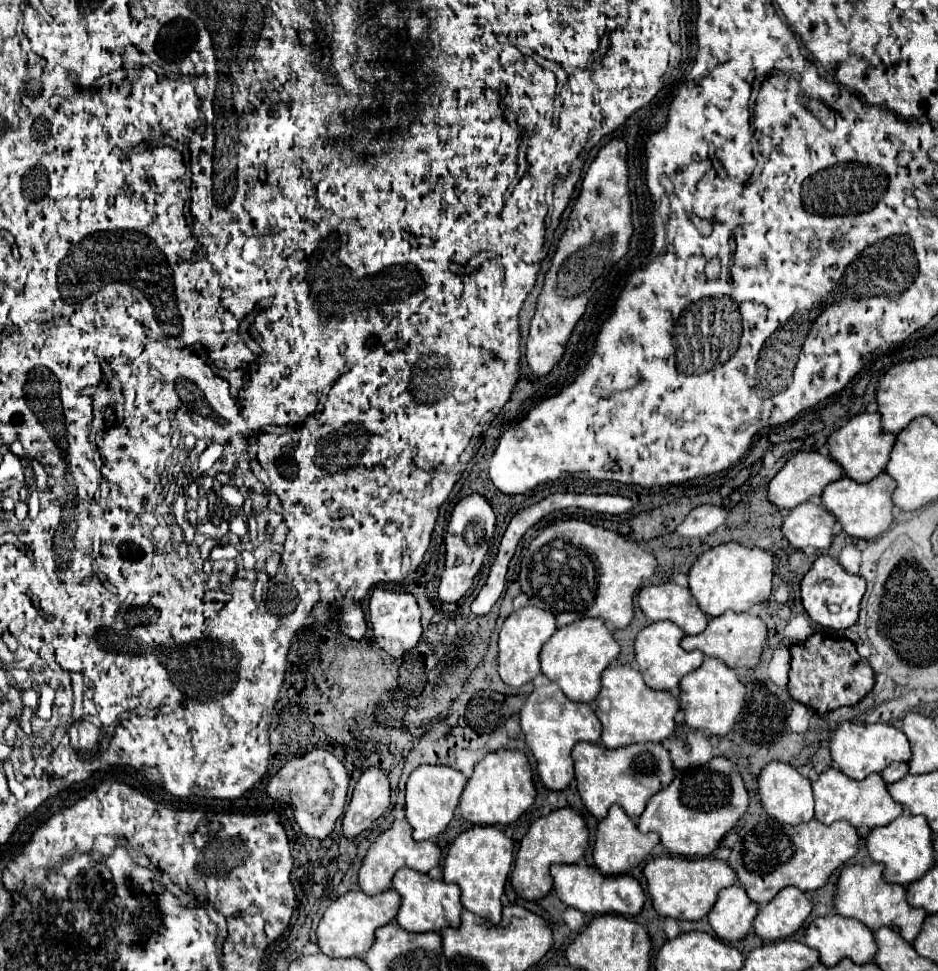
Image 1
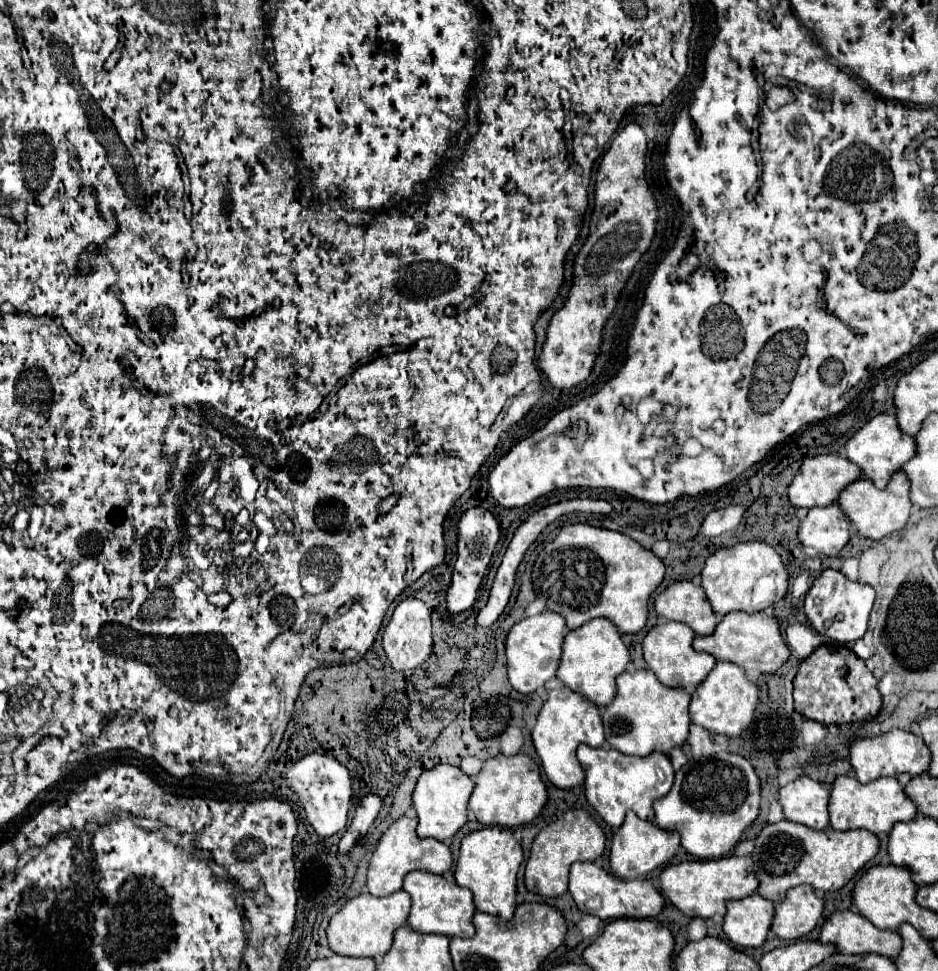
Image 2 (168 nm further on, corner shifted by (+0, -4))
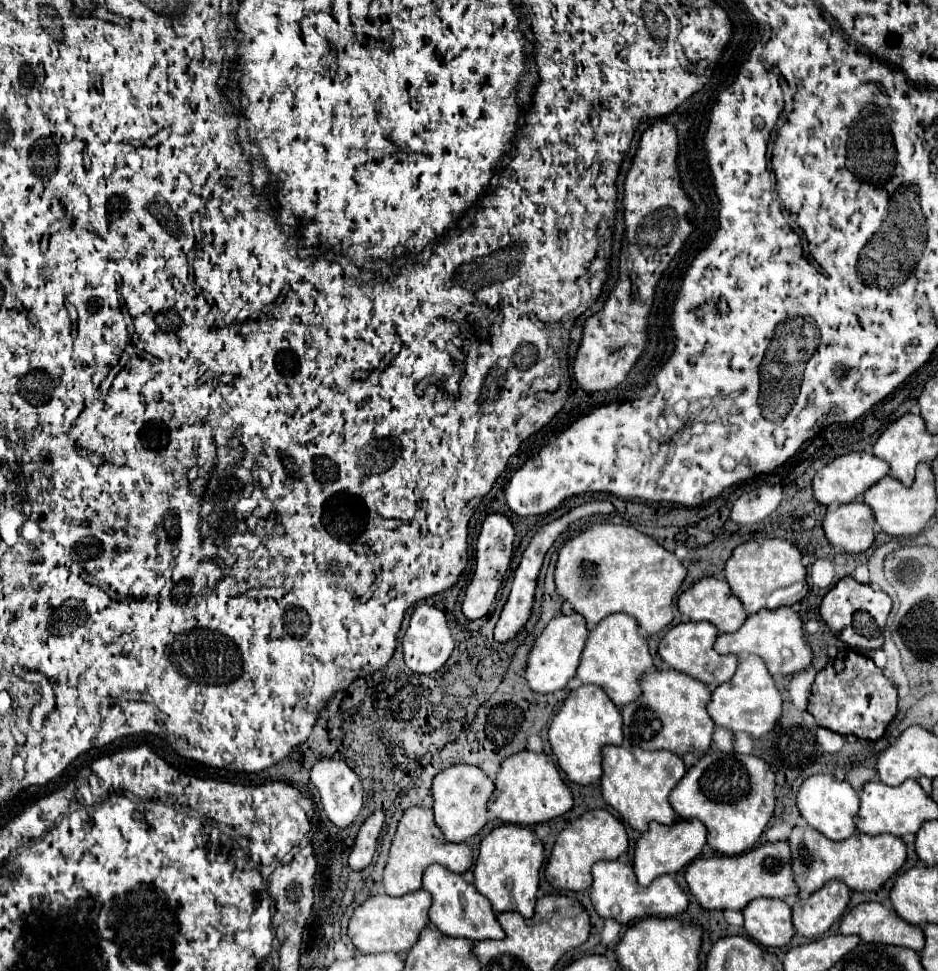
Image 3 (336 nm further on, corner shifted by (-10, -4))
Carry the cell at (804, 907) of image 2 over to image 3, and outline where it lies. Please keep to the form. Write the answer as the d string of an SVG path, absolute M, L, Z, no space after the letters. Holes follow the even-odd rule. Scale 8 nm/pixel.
M829 881L809 897L801 897L793 905L793 927L797 935L823 935L845 911L849 903L849 887L841 881Z

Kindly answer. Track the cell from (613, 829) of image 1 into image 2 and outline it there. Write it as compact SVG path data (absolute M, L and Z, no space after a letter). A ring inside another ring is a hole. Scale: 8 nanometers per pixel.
M633 811L627 813L625 823L617 829L613 835L613 845L611 845L611 869L619 879L637 879L645 877L647 873L663 867L669 863L677 849L681 845L681 837L677 833L661 831L655 823L651 821L641 821Z

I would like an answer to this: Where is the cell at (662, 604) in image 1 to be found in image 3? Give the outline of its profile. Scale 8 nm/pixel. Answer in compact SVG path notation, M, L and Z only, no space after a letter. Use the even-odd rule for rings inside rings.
M705 577L683 591L677 599L679 613L689 621L709 621L719 633L733 633L743 625L747 613L739 599L733 599L725 581Z

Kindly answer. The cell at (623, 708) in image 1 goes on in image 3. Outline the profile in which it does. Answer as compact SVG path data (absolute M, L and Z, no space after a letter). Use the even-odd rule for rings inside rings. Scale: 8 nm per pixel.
M649 671L639 679L639 683L641 695L621 709L623 735L627 743L649 751L667 749L681 757L689 751L703 755L711 745L711 733L715 727L705 711L711 699L709 689L679 671Z

